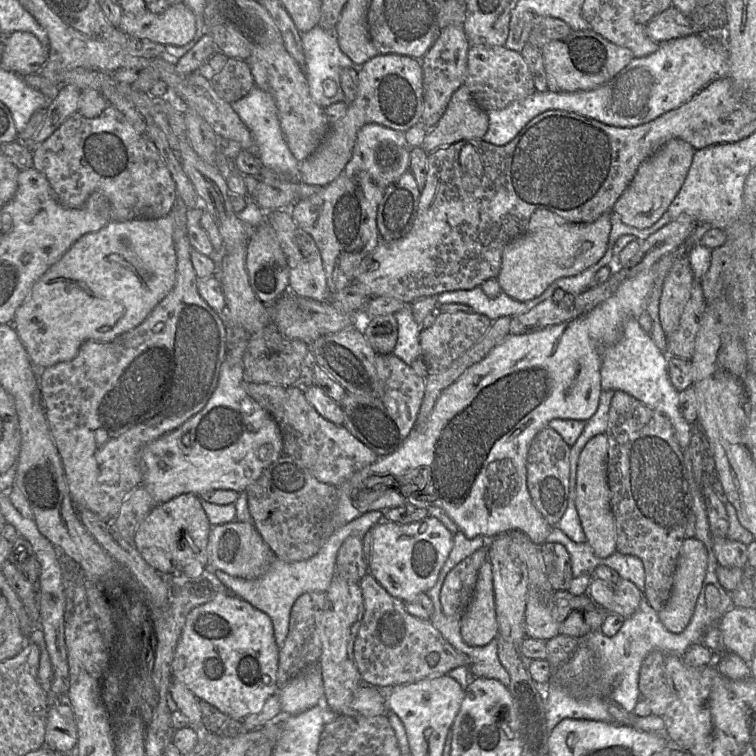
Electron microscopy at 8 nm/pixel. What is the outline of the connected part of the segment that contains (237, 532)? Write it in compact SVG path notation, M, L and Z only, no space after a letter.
M233 522L212 527L208 540L208 565L231 576L255 579L263 575L275 555L258 533L253 522Z

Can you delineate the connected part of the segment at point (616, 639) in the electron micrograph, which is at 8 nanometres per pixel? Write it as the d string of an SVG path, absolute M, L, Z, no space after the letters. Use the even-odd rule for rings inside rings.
M704 471L701 474L701 488L690 480L689 489L692 496L693 510L696 517L694 538L701 541L707 550L707 571L700 591L694 614L688 626L680 633L670 632L665 628L659 619L658 612L648 603L645 594L642 598L637 611L625 619L620 630L612 637L605 636L602 631L590 632L582 639L581 645L587 646L596 656L600 666L600 672L603 674L603 680L609 682L609 687L613 691L611 699L616 701L625 711L632 713L637 702L641 700L639 690L640 669L645 657L653 650L660 650L664 654L676 654L683 656L685 651L693 644L702 643L702 637L708 628L717 625L733 606L730 593L719 583L716 569L719 565L712 547L712 534L709 531L709 522L707 509L703 494ZM708 586L714 586L720 595L720 605L717 609L711 609L707 606L706 591ZM617 676L621 676L622 685L614 688L614 681Z

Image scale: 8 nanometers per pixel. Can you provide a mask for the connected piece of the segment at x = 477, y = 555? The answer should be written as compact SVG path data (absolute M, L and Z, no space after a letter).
M481 548L447 574L440 592L441 608L445 615L462 616L472 598L479 569L486 559L487 549Z

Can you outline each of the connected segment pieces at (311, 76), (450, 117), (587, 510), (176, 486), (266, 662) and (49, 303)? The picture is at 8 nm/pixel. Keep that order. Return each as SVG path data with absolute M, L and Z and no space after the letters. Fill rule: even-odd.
M317 25L301 34L301 41L305 56L304 73L313 102L322 108L344 102L340 72L344 68L359 67L340 50L336 29L324 30ZM327 79L336 85L336 94L332 97L324 94L323 83Z
M462 85L452 95L439 122L427 131L421 148L431 153L464 139L483 139L489 127L488 113L473 100Z
M606 434L591 438L580 453L576 474L576 508L586 536L594 553L606 558L616 551L616 526L611 509L607 479L608 440Z
M224 359L217 387L204 409L184 424L178 423L174 431L164 434L142 449L142 485L149 490L155 504L168 502L183 494L199 496L213 490L245 493L263 471L283 454L283 438L277 422L244 389L243 364L229 364Z
M220 595L212 601L195 607L189 612L175 648L175 653L171 665L171 674L176 679L184 683L198 700L206 701L207 703L213 705L222 713L233 719L242 720L247 715L259 711L266 699L269 698L271 695L277 693L277 670L279 651L280 650L275 642L272 621L266 613L255 608L247 601L235 595Z
M171 214L159 219L134 219L110 222L102 229L79 238L70 249L35 283L28 297L16 311L12 326L15 328L31 362L36 369L45 369L60 362L72 360L86 341L110 342L141 325L153 309L168 296L177 278L177 255L173 239L174 224Z

